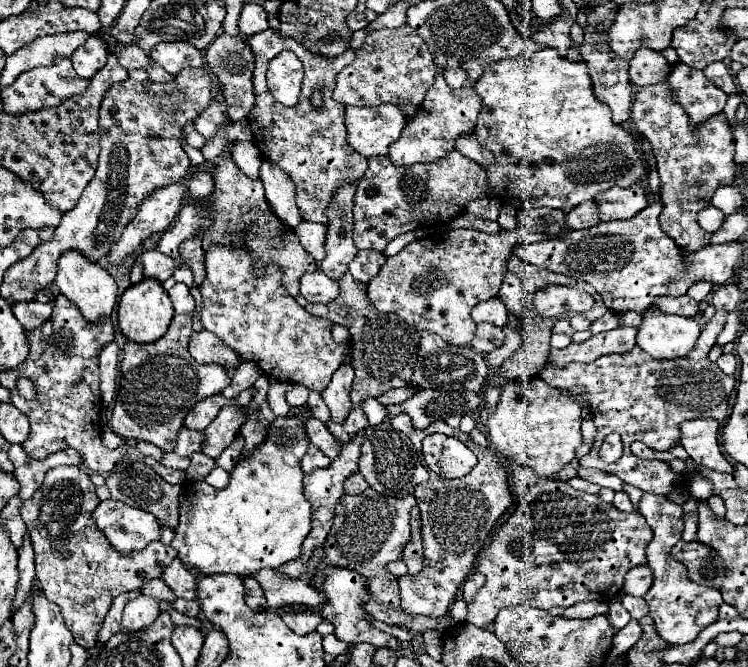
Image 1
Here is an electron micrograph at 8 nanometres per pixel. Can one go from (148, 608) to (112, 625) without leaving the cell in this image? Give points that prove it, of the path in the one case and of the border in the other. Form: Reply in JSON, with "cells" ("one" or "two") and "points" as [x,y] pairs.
{"cells":"two","points":[[121,631],[121,620],[123,610],[125,609],[127,602],[129,602],[130,599],[135,599],[137,596],[139,596],[139,594],[142,593]]}

